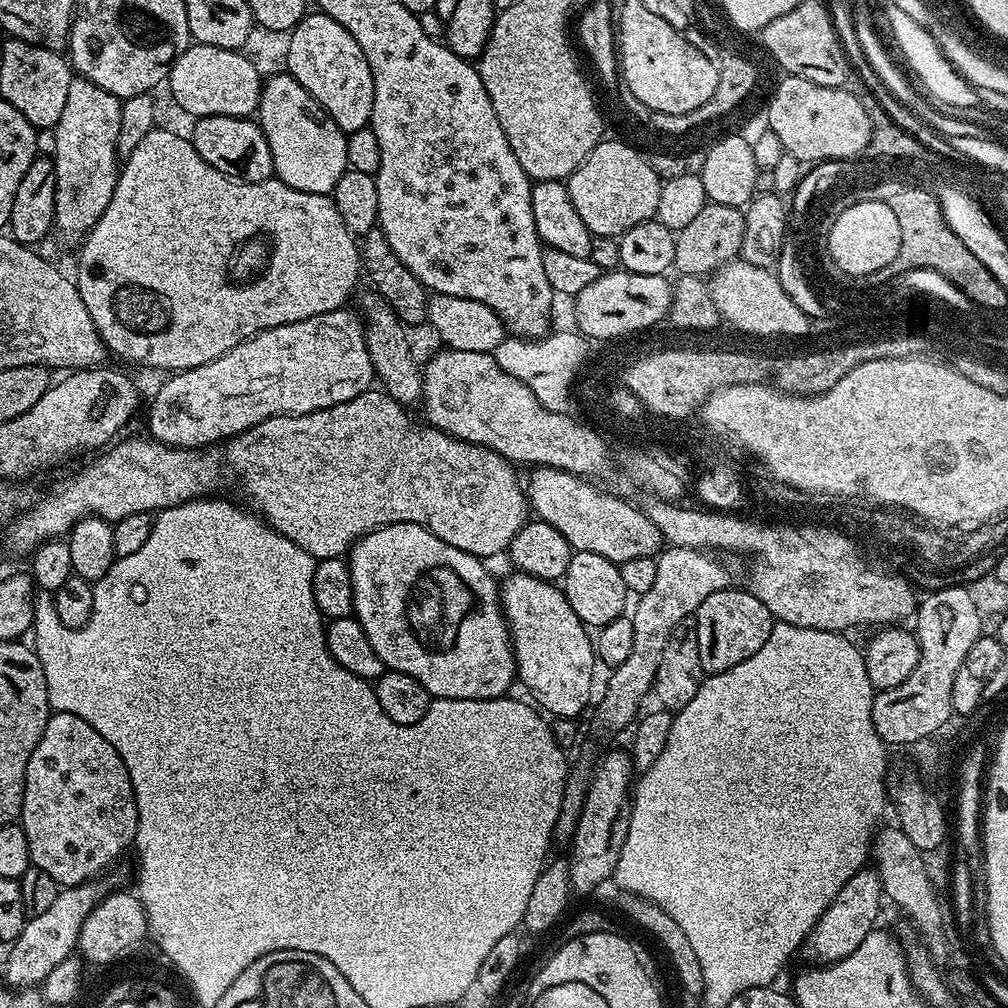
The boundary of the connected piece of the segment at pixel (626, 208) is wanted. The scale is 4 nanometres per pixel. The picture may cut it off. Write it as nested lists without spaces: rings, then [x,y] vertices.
[[[603,143],[596,147],[596,152],[587,163],[579,165],[566,181],[570,202],[574,202],[574,210],[578,210],[578,218],[586,222],[593,236],[610,236],[619,238],[639,223],[646,223],[653,219],[658,210],[658,194],[662,183],[661,176],[648,164],[648,157],[640,153],[638,147],[630,144],[627,148],[619,144]]]

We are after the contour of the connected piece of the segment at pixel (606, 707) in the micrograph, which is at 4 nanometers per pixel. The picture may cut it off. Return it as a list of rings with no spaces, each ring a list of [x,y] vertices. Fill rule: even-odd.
[[[671,546],[665,547],[656,556],[658,575],[654,578],[654,586],[650,586],[646,594],[638,597],[635,601],[636,609],[631,609],[630,612],[634,626],[634,646],[630,650],[630,658],[611,669],[612,677],[604,688],[604,697],[595,701],[597,704],[596,713],[592,716],[592,728],[598,735],[620,732],[637,719],[641,711],[640,699],[653,691],[662,650],[674,628],[682,618],[695,617],[698,606],[710,598],[710,594],[729,587],[728,568],[719,558],[721,559],[719,555],[708,550]]]

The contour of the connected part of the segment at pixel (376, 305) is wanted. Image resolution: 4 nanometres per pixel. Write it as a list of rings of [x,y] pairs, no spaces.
[[[371,295],[364,300],[364,308],[368,311],[364,341],[368,347],[375,379],[379,383],[380,380],[384,383],[383,391],[392,400],[398,401],[405,408],[410,408],[414,403],[417,405],[423,397],[424,377],[421,365],[419,363],[416,365],[416,360],[412,357],[412,348],[408,345],[408,336],[404,333],[405,325],[400,317],[393,312],[392,307],[388,305],[383,296]]]

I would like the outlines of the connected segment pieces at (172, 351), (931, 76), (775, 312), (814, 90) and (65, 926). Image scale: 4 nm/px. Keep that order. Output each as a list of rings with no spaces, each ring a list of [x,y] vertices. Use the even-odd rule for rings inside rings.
[[[163,126],[152,128],[150,134],[146,134],[146,138],[142,138],[142,142],[138,142],[138,146],[134,146],[134,150],[123,161],[120,169],[120,177],[114,186],[114,194],[110,198],[110,206],[106,206],[102,218],[98,218],[98,222],[89,230],[88,235],[84,237],[79,248],[80,261],[76,264],[76,272],[74,271],[76,289],[78,290],[78,294],[82,294],[82,302],[86,302],[86,310],[94,318],[94,326],[102,338],[105,349],[111,355],[113,352],[120,360],[129,360],[132,364],[145,364],[148,368],[165,368],[165,373],[168,374],[185,372],[187,368],[202,366],[206,362],[210,362],[214,358],[226,354],[226,350],[238,346],[244,340],[249,340],[251,336],[257,336],[258,333],[270,330],[274,326],[286,326],[290,322],[302,322],[302,318],[314,318],[318,314],[326,314],[327,312],[333,312],[334,310],[343,308],[349,303],[347,300],[351,298],[352,291],[356,288],[356,283],[359,282],[360,276],[362,277],[361,245],[358,243],[357,237],[346,226],[346,222],[342,222],[342,214],[338,214],[336,203],[332,200],[331,195],[306,194],[302,190],[294,190],[294,186],[286,186],[281,180],[275,178],[263,180],[257,184],[247,184],[245,180],[232,180],[226,174],[214,170],[214,166],[210,166],[210,162],[206,162],[202,158],[202,154],[198,154],[198,150],[194,150],[191,139],[187,135],[179,136],[178,133],[171,132],[170,129],[163,128]]]
[[[889,3],[887,8],[888,24],[892,27],[892,36],[896,39],[896,44],[900,47],[900,52],[904,55],[905,62],[908,63],[909,69],[907,68],[907,71],[913,77],[916,75],[924,83],[924,86],[922,85],[923,91],[940,106],[945,104],[948,108],[977,107],[981,101],[976,93],[976,87],[945,58],[933,33],[919,25],[918,22],[910,18],[905,11],[900,10],[895,4]]]
[[[737,258],[711,273],[710,287],[714,306],[721,317],[727,322],[729,320],[740,332],[753,332],[756,336],[804,336],[810,332],[806,322],[808,313],[789,298],[769,269]]]
[[[788,80],[780,88],[775,104],[772,104],[772,124],[775,125],[772,132],[778,134],[785,153],[796,162],[800,162],[803,156],[808,155],[835,155],[840,152],[848,155],[856,152],[860,144],[864,143],[864,137],[867,135],[867,120],[864,120],[859,105],[852,100],[850,90],[818,88],[814,82],[805,83],[802,80]]]
[[[100,882],[76,884],[73,888],[61,887],[58,898],[54,898],[54,903],[43,914],[33,916],[24,923],[22,934],[17,940],[11,941],[9,948],[12,949],[4,964],[3,979],[13,989],[28,990],[43,985],[46,974],[50,974],[58,962],[77,951],[80,931],[86,918],[106,895],[106,888],[96,883]]]

